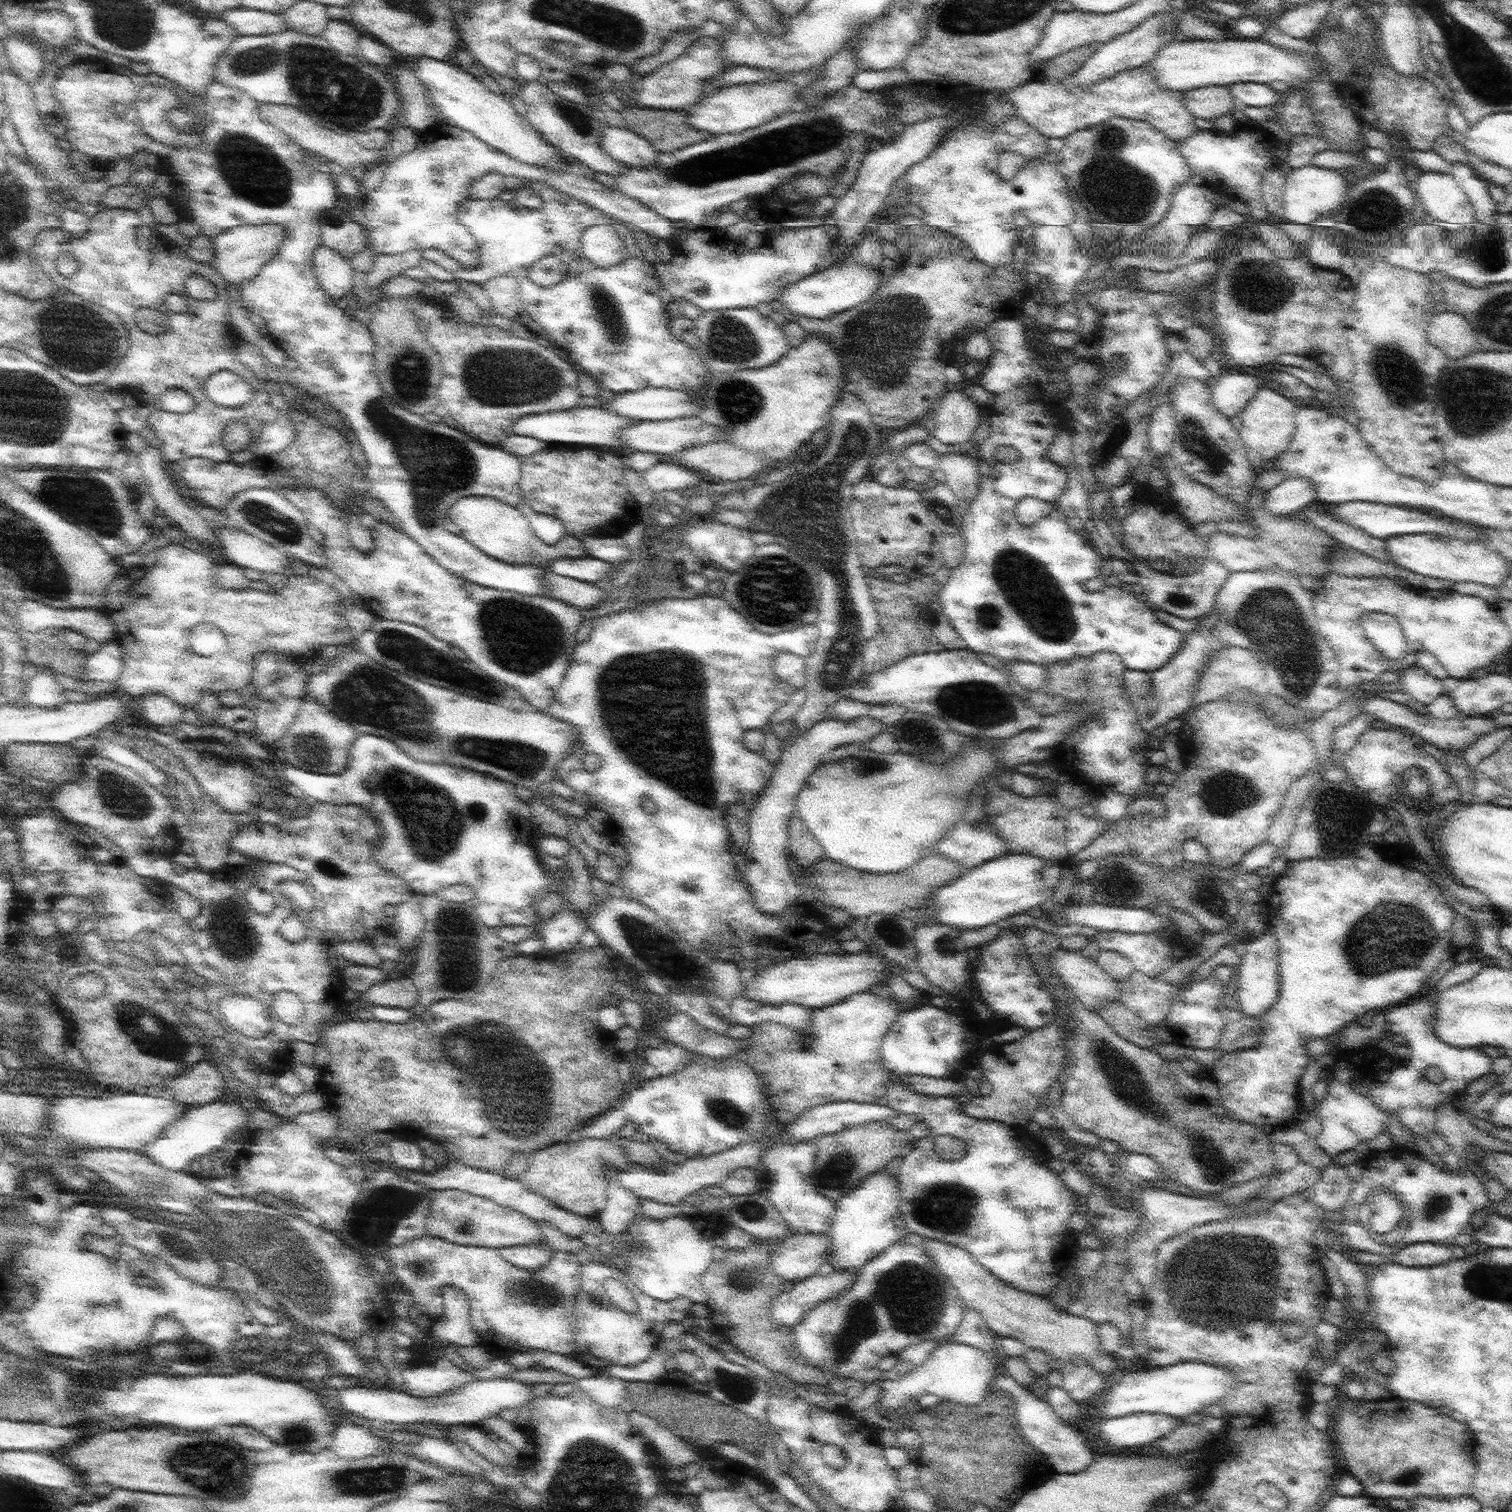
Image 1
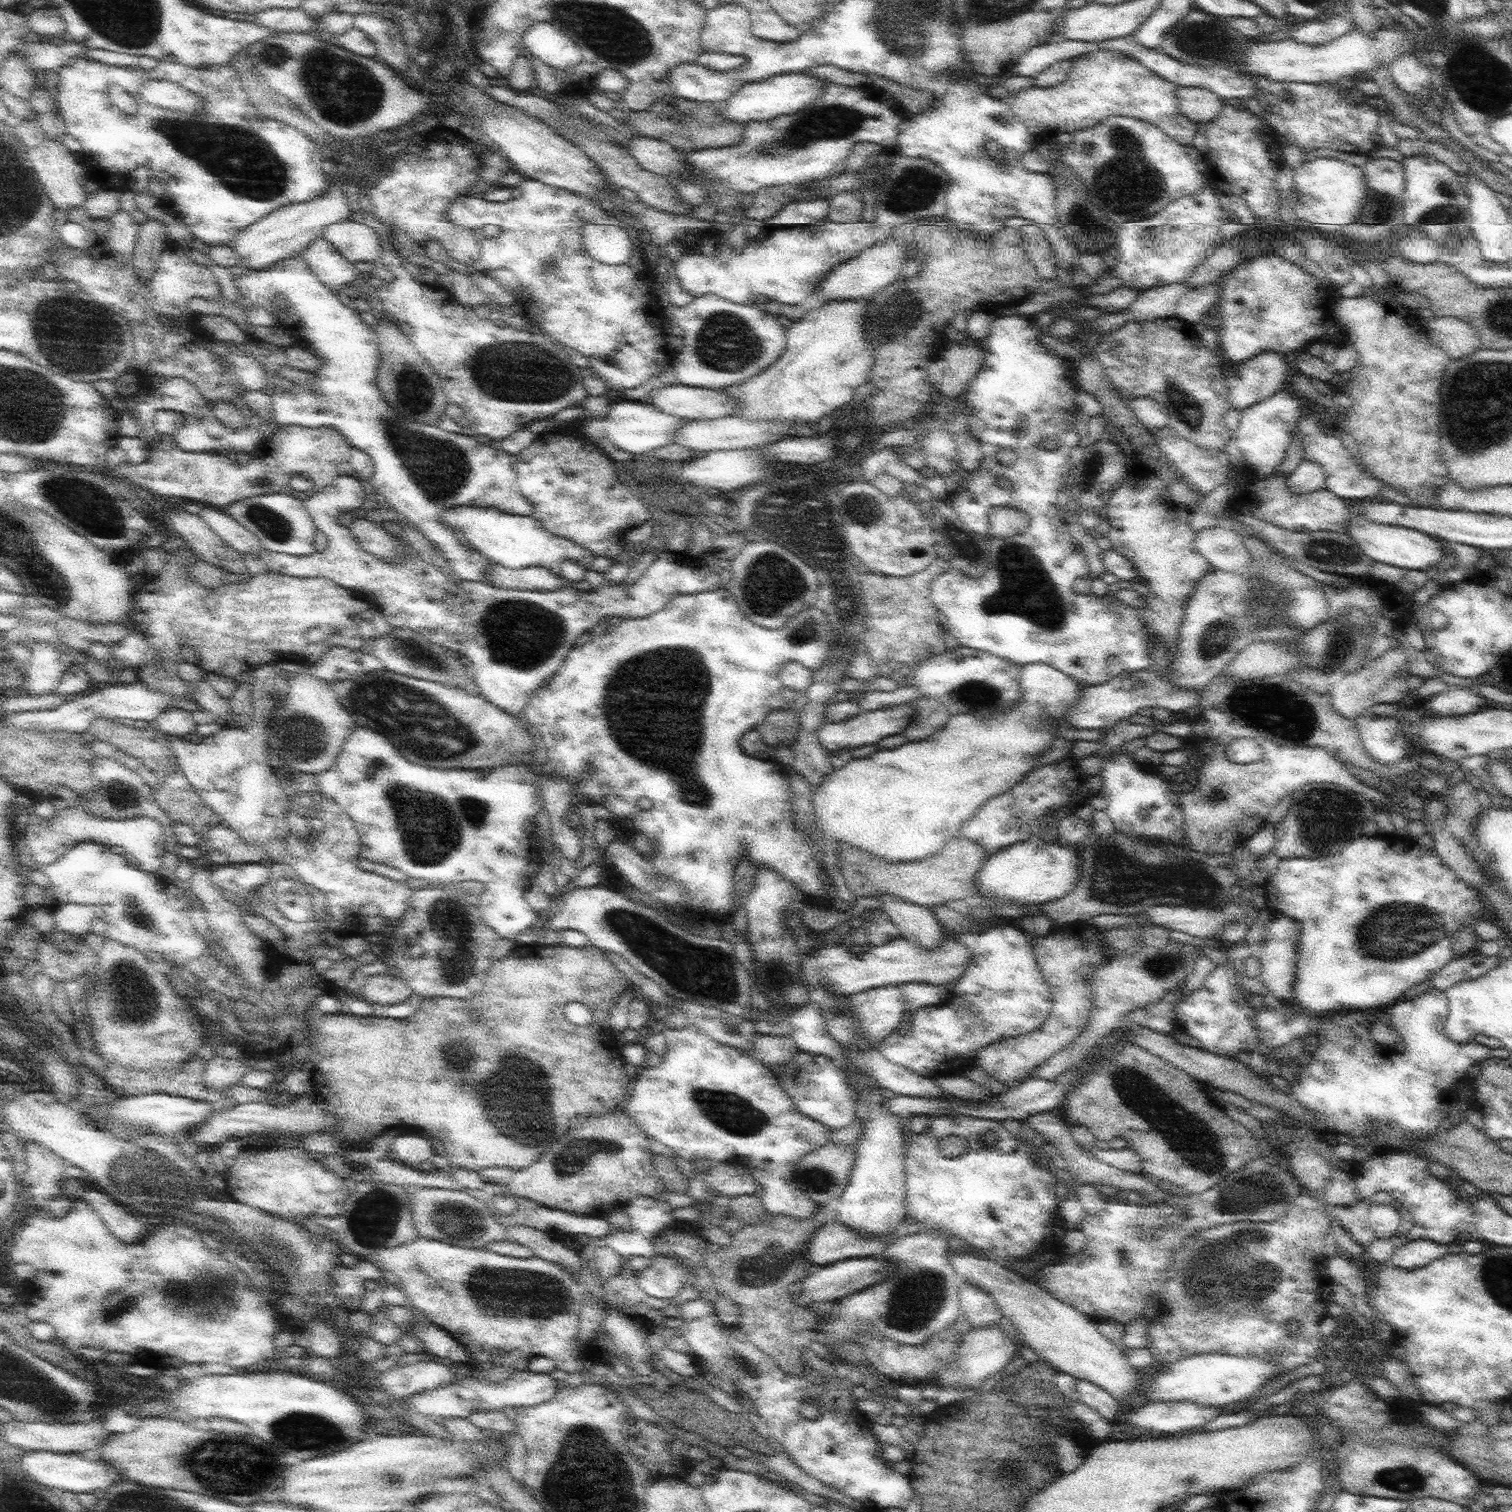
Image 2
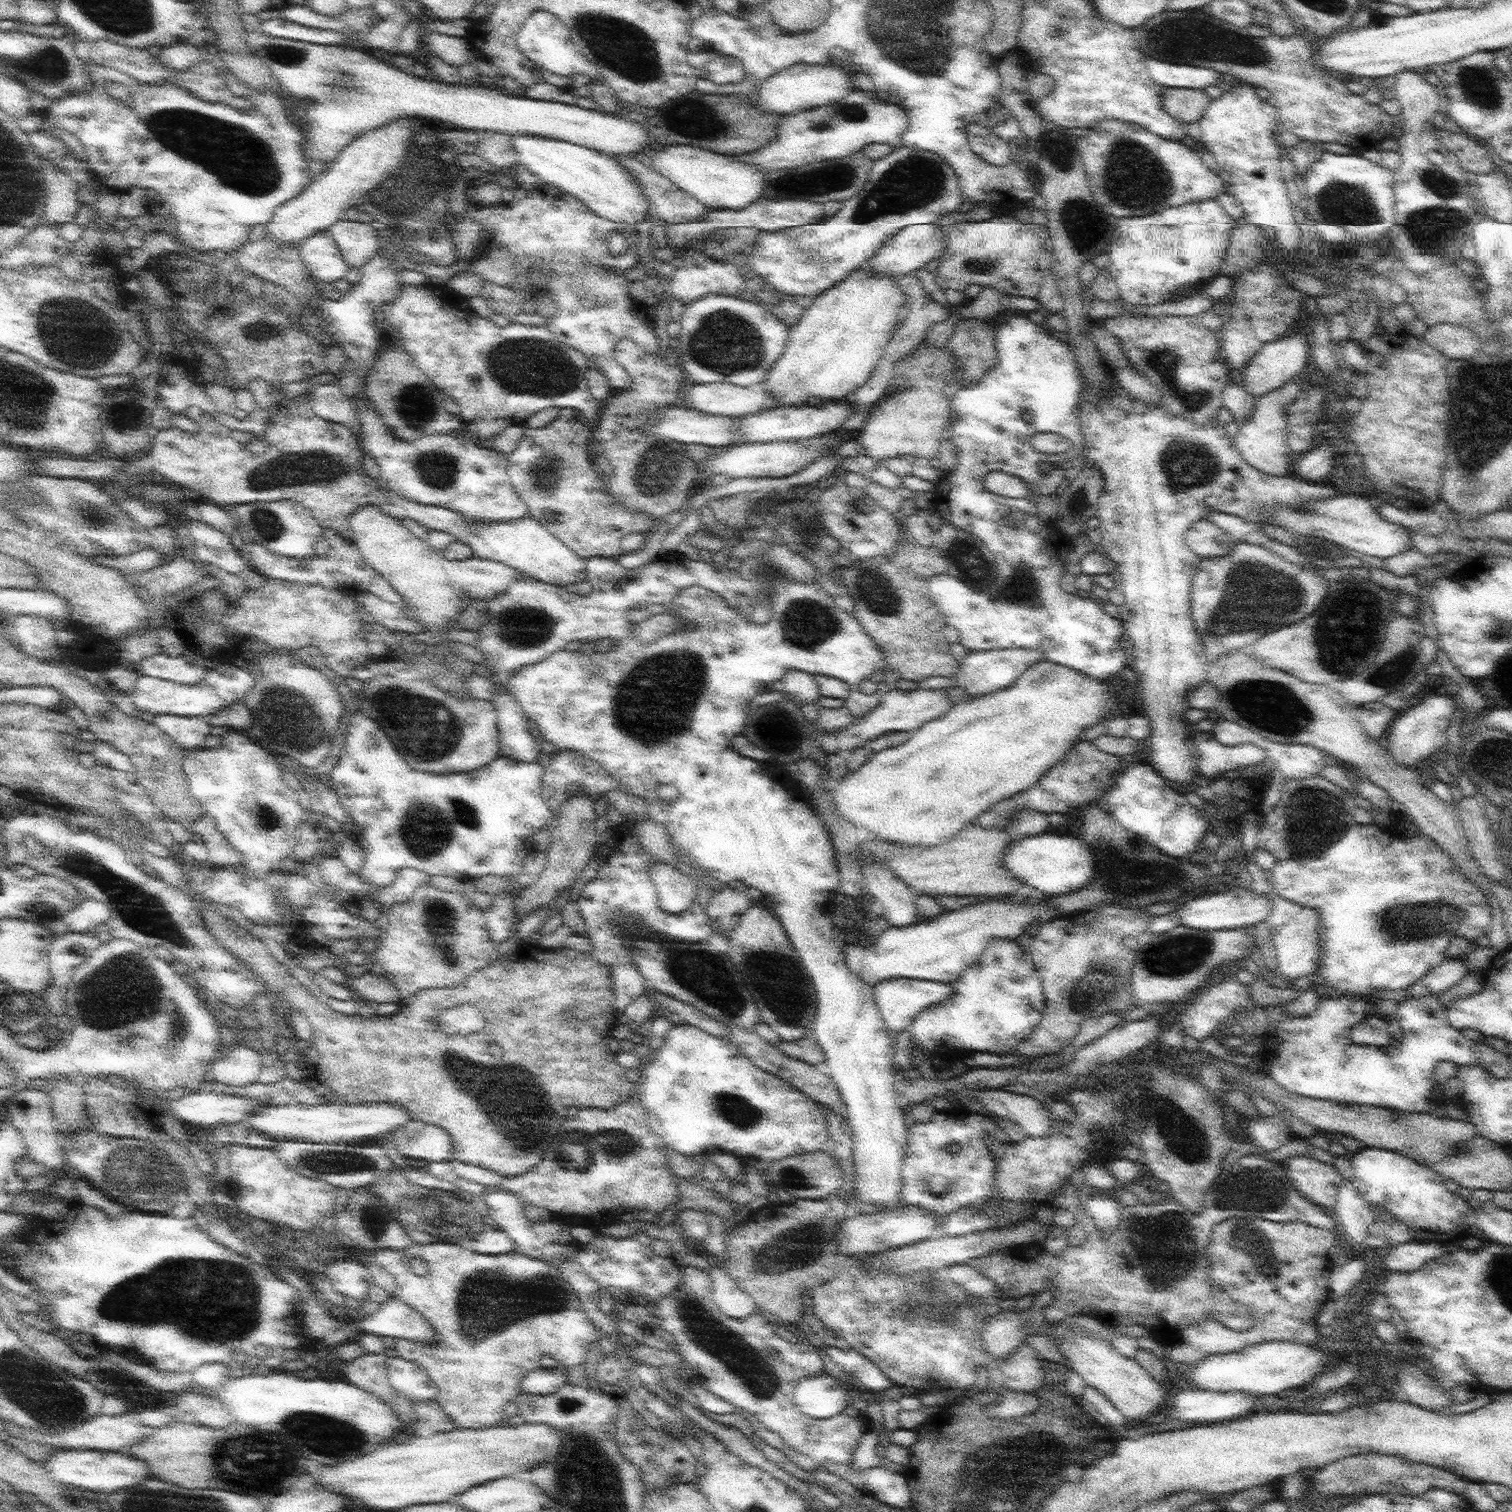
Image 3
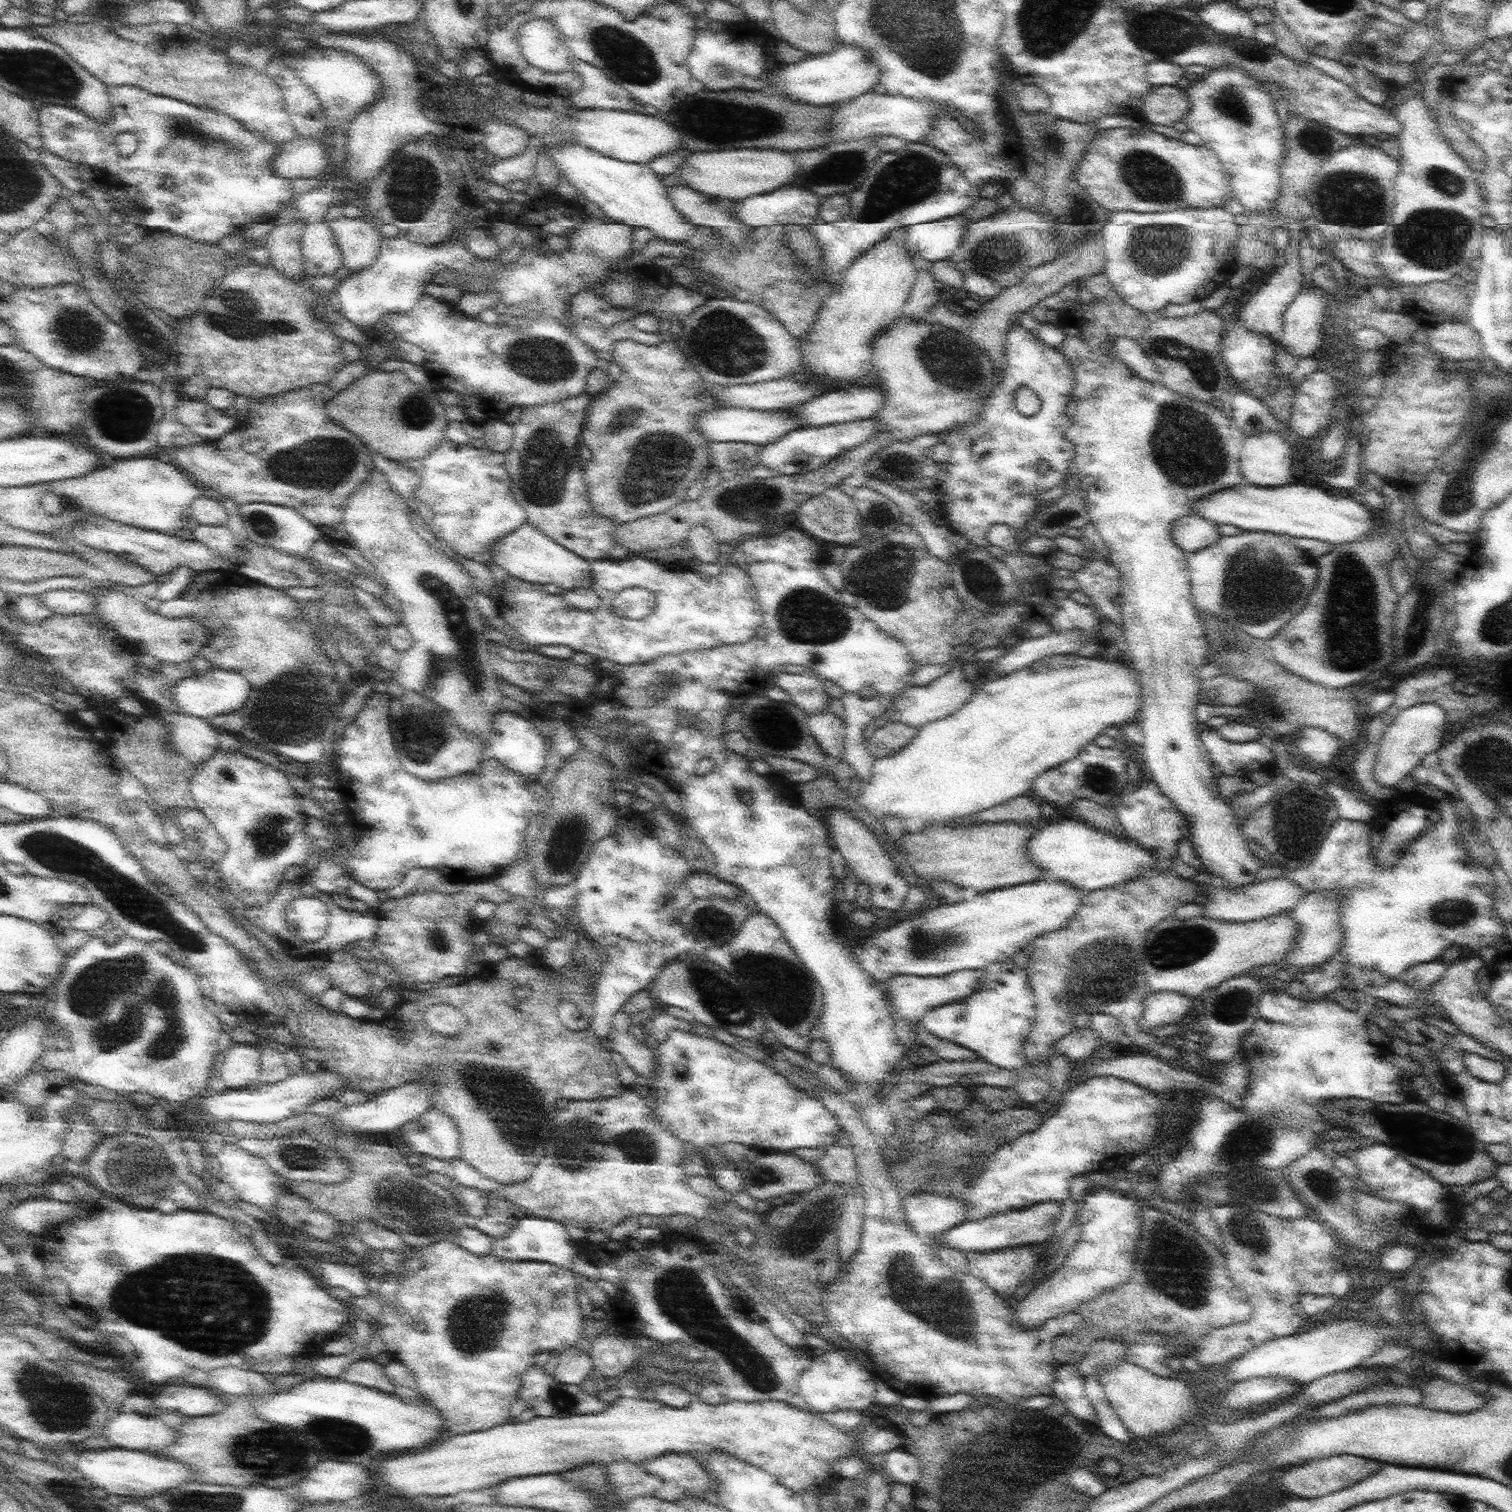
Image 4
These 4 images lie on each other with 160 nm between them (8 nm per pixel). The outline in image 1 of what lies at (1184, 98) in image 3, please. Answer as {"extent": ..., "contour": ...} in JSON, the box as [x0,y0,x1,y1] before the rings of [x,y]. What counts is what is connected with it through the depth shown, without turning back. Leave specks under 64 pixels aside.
{"extent":[1183,85,1238,120],"contour":[[[1212,85],[1204,88],[1194,88],[1194,90],[1185,90],[1183,97],[1188,110],[1196,118],[1206,120],[1220,118],[1224,114],[1232,113],[1235,106],[1238,105],[1228,85]]]}

